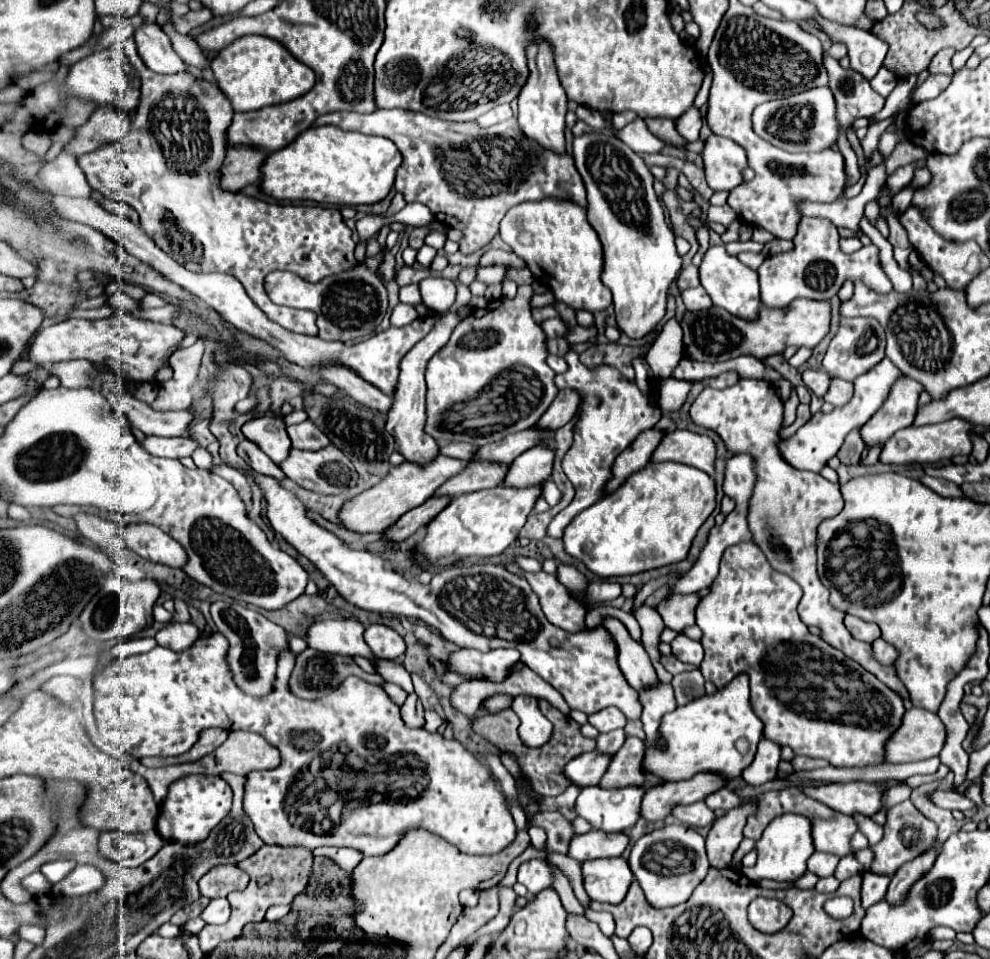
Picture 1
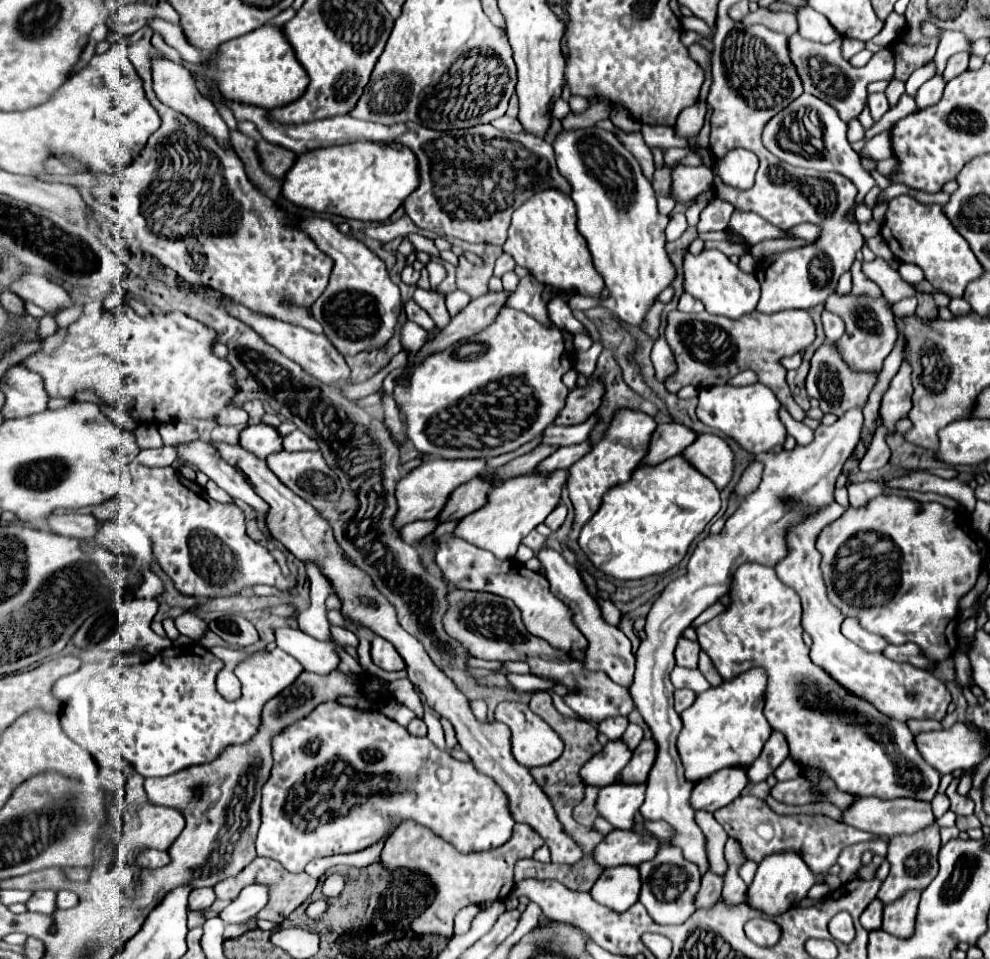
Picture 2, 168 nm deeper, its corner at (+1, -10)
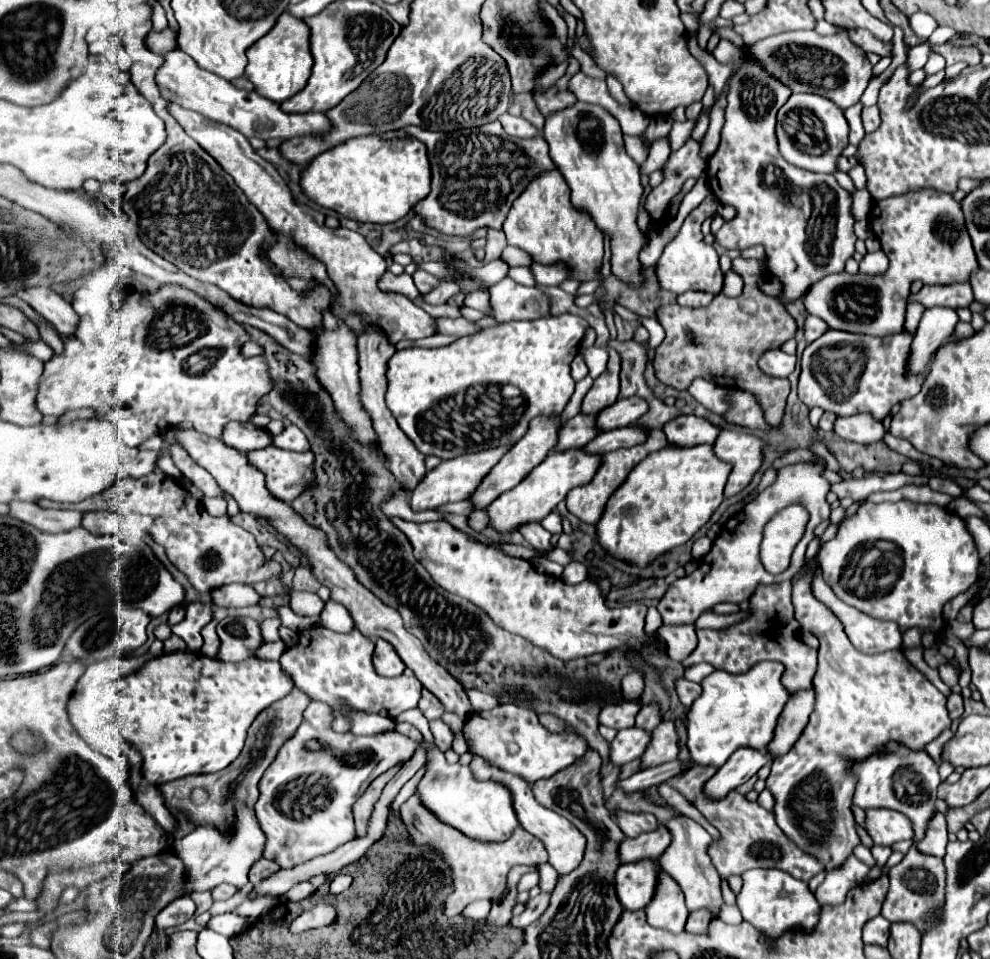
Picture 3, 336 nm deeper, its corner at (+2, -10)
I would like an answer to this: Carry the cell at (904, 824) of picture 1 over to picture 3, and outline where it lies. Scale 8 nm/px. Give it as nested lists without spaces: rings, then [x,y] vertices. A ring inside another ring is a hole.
[[[912,846],[912,850],[906,854],[906,858],[890,868],[890,890],[882,906],[882,916],[888,922],[908,922],[914,924],[920,934],[928,932],[932,924],[936,924],[942,906],[944,906],[944,888],[946,888],[946,872],[944,872],[944,862],[934,856],[924,856]]]

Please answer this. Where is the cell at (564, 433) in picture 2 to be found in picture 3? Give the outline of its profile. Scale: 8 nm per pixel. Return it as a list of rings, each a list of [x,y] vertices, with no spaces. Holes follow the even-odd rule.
[[[632,396],[632,398],[626,398],[626,400],[616,400],[616,404],[604,408],[598,414],[598,424],[604,430],[630,426],[640,416],[644,416],[644,412],[648,412],[648,402],[638,398],[638,396]]]

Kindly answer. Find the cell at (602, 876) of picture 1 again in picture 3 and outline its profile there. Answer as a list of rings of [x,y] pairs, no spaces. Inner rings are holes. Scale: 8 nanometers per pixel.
[[[650,858],[622,864],[618,868],[616,892],[626,910],[642,910],[648,902],[652,902],[652,892],[656,892],[660,872],[660,860]]]

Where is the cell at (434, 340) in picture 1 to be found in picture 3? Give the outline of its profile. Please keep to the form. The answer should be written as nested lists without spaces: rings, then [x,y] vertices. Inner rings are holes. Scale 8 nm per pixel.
[[[512,278],[490,286],[492,316],[498,322],[510,320],[536,320],[540,316],[550,316],[550,298],[538,290],[528,288]]]

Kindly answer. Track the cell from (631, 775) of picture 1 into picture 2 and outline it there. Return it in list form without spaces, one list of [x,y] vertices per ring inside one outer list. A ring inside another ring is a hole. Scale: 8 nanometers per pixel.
[[[643,740],[635,750],[633,758],[629,764],[621,770],[621,780],[619,782],[633,782],[633,784],[643,784],[647,780],[647,774],[655,762],[655,742],[649,740],[649,744]]]

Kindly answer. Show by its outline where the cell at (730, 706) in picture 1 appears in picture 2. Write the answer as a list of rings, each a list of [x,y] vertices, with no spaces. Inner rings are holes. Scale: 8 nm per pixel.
[[[753,668],[731,682],[701,692],[691,708],[681,712],[683,730],[677,738],[677,750],[685,768],[687,782],[695,784],[721,768],[749,768],[771,736],[771,726],[763,714],[765,670]]]

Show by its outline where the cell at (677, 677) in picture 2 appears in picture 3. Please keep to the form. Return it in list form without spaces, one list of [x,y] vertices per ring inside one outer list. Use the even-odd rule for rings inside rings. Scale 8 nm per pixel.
[[[680,678],[680,680],[676,682],[676,692],[678,692],[678,696],[680,696],[680,702],[682,702],[686,708],[690,708],[692,702],[702,694],[702,686],[696,684],[696,682],[690,682],[690,680],[686,680],[686,678]]]

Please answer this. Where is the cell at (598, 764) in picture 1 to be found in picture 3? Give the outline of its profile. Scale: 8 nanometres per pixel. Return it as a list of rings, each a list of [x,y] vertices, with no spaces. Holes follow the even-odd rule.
[[[628,728],[620,730],[618,736],[610,742],[610,758],[614,764],[626,764],[636,758],[640,758],[646,750],[646,746],[652,740],[652,732],[644,732],[642,728]]]

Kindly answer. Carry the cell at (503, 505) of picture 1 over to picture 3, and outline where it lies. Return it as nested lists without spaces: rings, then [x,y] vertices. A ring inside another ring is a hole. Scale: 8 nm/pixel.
[[[584,448],[550,452],[548,458],[540,466],[536,466],[516,488],[504,492],[488,506],[486,512],[490,516],[490,526],[494,526],[500,534],[504,534],[516,530],[520,524],[526,522],[540,522],[558,506],[558,502],[566,498],[566,494],[572,488],[586,486],[594,478],[600,464],[602,464],[602,454],[588,454],[584,452]]]

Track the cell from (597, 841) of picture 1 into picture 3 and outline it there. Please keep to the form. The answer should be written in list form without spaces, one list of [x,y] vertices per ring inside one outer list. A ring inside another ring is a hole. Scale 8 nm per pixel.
[[[658,826],[652,832],[644,832],[636,838],[626,838],[620,844],[620,860],[636,862],[644,858],[660,858],[670,842],[672,842],[670,830],[666,826]]]

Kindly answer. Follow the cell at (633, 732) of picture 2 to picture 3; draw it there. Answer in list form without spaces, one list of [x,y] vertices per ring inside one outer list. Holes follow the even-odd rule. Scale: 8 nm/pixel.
[[[650,702],[646,704],[640,714],[636,716],[636,726],[642,728],[642,730],[654,730],[656,724],[662,722],[662,716],[660,716],[660,706],[656,702]]]

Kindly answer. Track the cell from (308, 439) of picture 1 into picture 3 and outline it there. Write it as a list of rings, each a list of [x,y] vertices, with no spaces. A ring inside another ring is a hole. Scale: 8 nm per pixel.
[[[294,424],[286,426],[282,434],[274,436],[274,438],[272,438],[272,444],[274,444],[276,448],[294,450],[294,452],[306,452],[306,450],[310,450],[310,444],[308,444],[304,432],[302,432],[298,426],[294,426]]]

